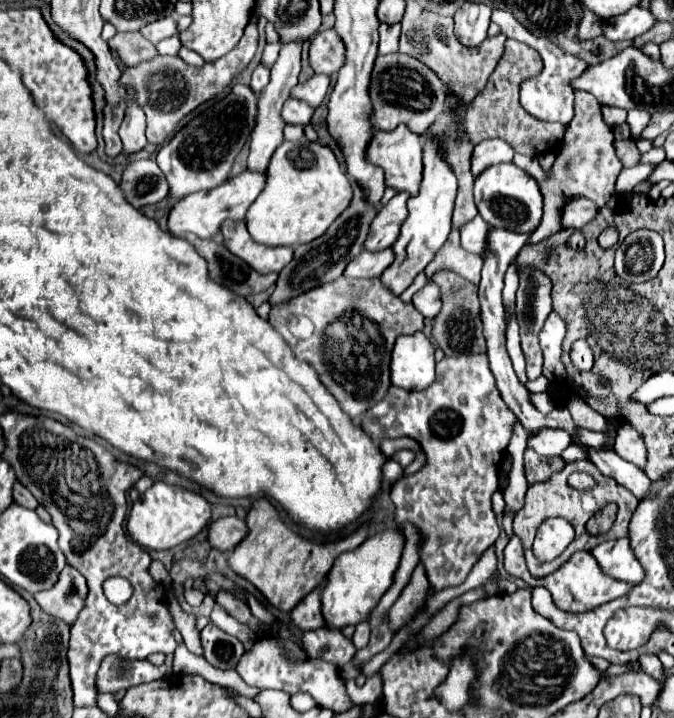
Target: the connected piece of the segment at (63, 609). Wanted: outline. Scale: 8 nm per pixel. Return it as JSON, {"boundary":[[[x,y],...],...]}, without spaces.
{"boundary":[[[65,566],[59,574],[57,584],[49,590],[41,590],[39,594],[35,594],[35,600],[47,614],[65,620],[67,624],[73,624],[79,610],[83,608],[85,596],[87,584],[83,574],[71,566]]]}

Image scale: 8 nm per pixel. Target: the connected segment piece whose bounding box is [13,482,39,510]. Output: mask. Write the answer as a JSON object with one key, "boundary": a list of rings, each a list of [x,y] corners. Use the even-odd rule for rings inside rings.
{"boundary":[[[15,482],[15,486],[13,486],[13,500],[25,508],[31,508],[31,510],[35,510],[39,506],[35,496],[21,482]]]}

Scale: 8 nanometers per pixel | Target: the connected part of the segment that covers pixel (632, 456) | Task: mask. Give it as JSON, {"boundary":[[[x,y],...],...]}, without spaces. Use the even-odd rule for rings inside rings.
{"boundary":[[[621,424],[617,430],[617,440],[615,440],[615,452],[633,462],[635,466],[643,468],[645,460],[647,460],[647,452],[645,452],[645,444],[643,438],[639,438],[639,434],[635,430],[631,430],[631,426]]]}

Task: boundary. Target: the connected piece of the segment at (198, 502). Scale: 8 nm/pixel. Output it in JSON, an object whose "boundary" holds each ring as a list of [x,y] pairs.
{"boundary":[[[155,482],[131,508],[127,518],[129,536],[143,548],[149,550],[169,550],[183,542],[189,542],[197,532],[201,532],[211,518],[209,502],[191,490],[179,486],[169,486],[165,482]]]}

